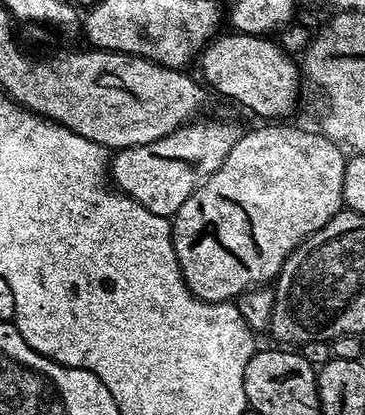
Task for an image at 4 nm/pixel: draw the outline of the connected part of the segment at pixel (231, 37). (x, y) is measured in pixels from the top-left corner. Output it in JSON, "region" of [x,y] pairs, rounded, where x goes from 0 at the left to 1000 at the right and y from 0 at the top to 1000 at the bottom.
{"region":[[[611,80],[578,96],[542,135],[553,198],[622,239],[647,239],[677,267],[712,277],[712,289],[753,292],[786,277],[819,248],[825,161],[751,92],[718,84]]]}

